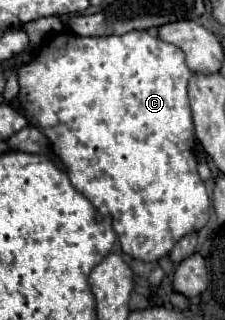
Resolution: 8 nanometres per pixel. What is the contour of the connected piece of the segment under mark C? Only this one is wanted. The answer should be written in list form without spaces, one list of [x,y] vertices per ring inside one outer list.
[[[129,31],[125,35],[105,35],[105,37],[81,37],[75,33],[53,33],[41,45],[37,57],[17,69],[17,79],[21,85],[21,91],[17,97],[21,101],[23,117],[27,117],[29,125],[37,127],[49,139],[55,155],[63,161],[67,169],[71,185],[95,205],[97,215],[113,219],[113,229],[119,237],[121,249],[133,259],[159,261],[171,251],[171,247],[181,237],[199,231],[209,221],[209,195],[207,195],[205,183],[201,181],[197,173],[197,159],[191,157],[191,153],[187,153],[187,149],[191,149],[191,137],[195,135],[193,121],[191,121],[191,109],[189,109],[189,97],[187,97],[187,83],[191,77],[193,77],[193,71],[185,65],[183,51],[171,43],[151,37],[147,31]]]

